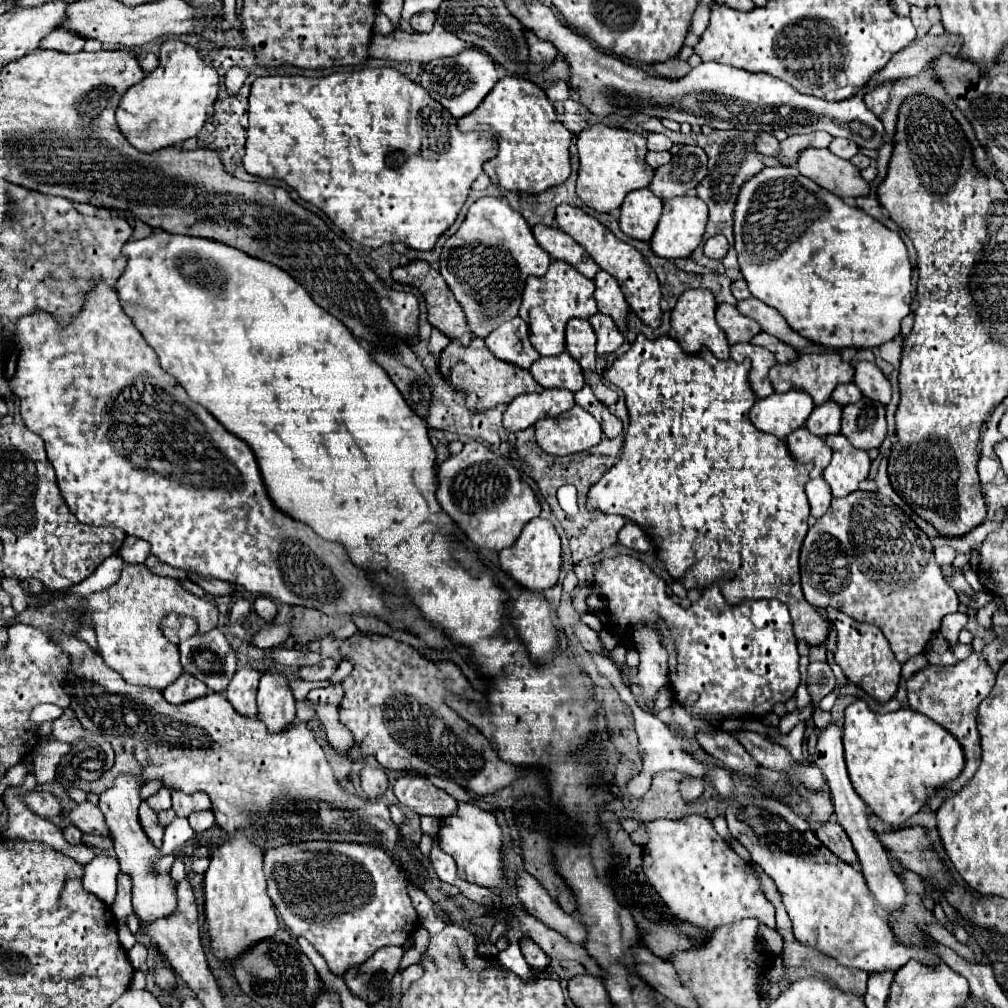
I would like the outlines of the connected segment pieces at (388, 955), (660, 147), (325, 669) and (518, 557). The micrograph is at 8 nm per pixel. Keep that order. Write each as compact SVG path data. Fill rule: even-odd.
M383 947L365 965L349 969L343 979L351 993L365 999L369 1005L387 999L387 993L391 991L391 979L399 969L403 953L403 947Z
M647 133L647 149L649 151L669 151L673 147L671 139L661 133Z
M323 659L319 665L299 667L297 677L303 679L303 681L325 681L325 679L331 679L331 675L335 673L337 665L339 663L335 659Z
M541 517L531 519L523 527L523 531L521 531L519 539L515 541L515 545L511 545L511 547L507 547L499 553L497 565L515 583L519 583L521 587L527 587L529 591L541 593L541 591L557 585L559 573L561 573L561 539L555 531L553 523L547 521L547 519L541 519Z

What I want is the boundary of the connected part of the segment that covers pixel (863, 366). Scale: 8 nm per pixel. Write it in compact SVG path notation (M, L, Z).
M867 361L857 363L853 383L869 399L875 399L883 405L891 401L891 383L875 363L867 363Z

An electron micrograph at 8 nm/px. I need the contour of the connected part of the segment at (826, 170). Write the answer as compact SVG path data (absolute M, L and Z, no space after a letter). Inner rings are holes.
M809 147L801 151L799 171L841 199L855 199L869 193L869 183L861 179L859 169L835 157L829 149Z

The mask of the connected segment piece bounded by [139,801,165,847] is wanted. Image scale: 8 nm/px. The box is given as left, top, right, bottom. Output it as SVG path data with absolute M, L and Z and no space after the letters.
M143 801L141 807L139 807L139 819L141 819L141 825L147 833L147 837L151 839L151 843L155 847L161 847L163 845L163 833L165 833L165 827L159 825L159 819L157 819L157 813Z

